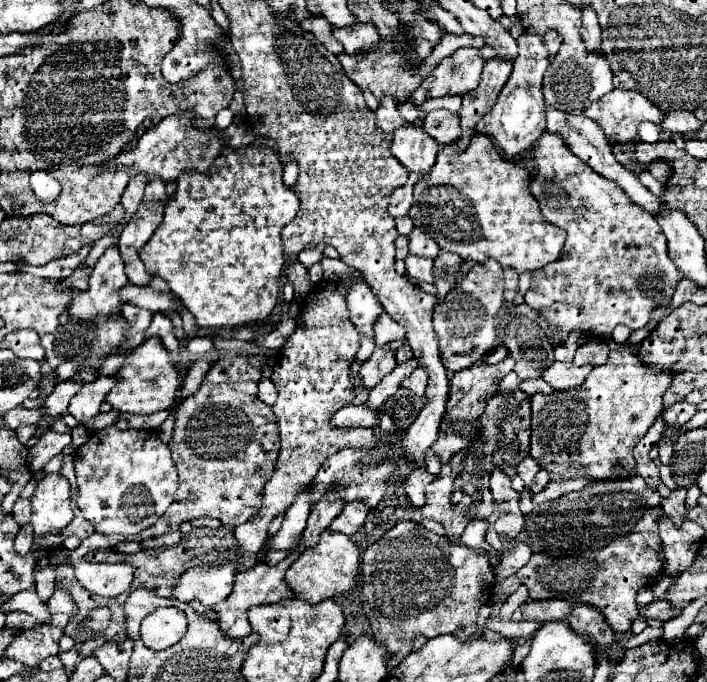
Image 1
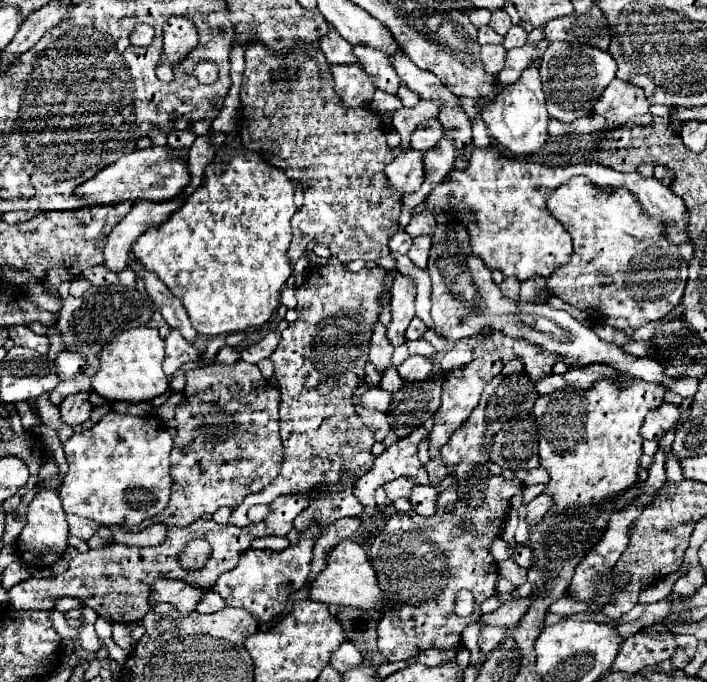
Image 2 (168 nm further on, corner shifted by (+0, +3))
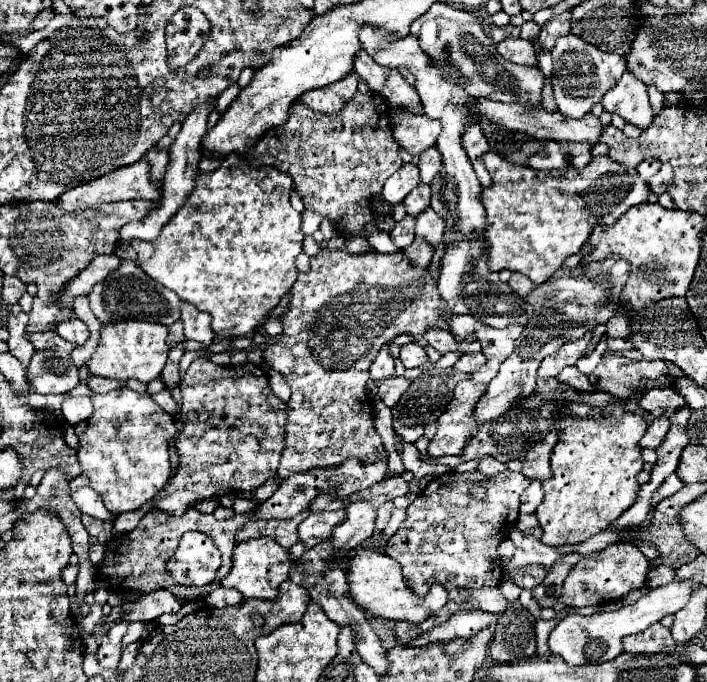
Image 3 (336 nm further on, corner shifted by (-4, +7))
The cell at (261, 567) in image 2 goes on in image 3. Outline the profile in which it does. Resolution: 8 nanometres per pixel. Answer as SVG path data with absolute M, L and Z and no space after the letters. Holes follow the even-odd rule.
M256 537L238 543L234 547L232 561L232 571L222 579L222 587L234 587L246 599L274 599L278 595L278 585L288 579L288 571L292 567L288 551L282 549L272 537Z

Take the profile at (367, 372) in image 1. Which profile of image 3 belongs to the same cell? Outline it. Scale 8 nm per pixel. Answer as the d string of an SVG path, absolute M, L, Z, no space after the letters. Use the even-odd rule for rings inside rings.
M414 239L412 245L404 249L404 253L410 257L414 265L428 265L434 255L434 247L426 239Z

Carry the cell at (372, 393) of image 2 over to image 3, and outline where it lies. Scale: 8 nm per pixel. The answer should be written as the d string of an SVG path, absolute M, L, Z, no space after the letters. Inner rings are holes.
M392 377L392 379L384 379L380 381L380 387L378 387L378 397L388 405L388 407L394 407L398 403L398 399L402 397L402 393L410 387L410 379L406 377Z

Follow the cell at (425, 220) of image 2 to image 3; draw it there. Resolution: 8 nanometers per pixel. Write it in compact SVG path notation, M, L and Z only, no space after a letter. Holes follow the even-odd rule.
M418 183L404 199L404 207L408 215L418 215L430 205L430 185Z

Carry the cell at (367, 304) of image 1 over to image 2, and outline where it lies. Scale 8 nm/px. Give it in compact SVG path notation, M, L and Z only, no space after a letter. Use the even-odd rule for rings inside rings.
M378 321L374 323L374 329L372 329L372 337L370 337L370 343L368 343L368 359L370 363L384 371L390 367L390 357L392 357L392 347L388 345L388 339L384 337L384 325Z

